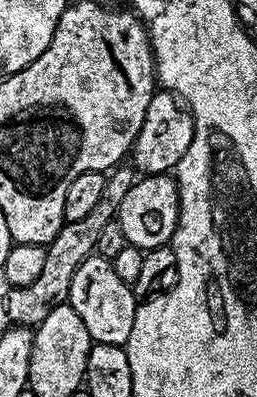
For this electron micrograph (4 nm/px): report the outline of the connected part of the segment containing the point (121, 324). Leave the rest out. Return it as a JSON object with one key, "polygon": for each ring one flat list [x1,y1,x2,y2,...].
{"polygon":[[97,254,86,259,72,278,68,302,72,310,80,314,80,322,84,322,93,343,106,343,108,346,116,347,126,345,128,334,132,334,132,322,136,318,139,301,134,295,133,287,120,282,111,261]]}

